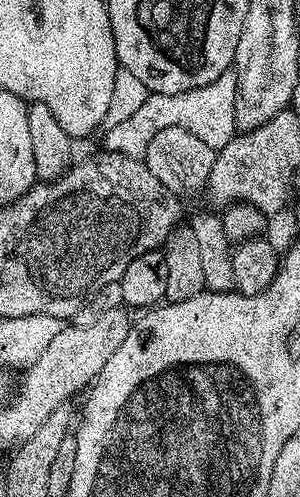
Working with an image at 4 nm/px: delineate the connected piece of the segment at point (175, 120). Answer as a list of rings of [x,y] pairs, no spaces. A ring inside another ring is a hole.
[[[230,69],[224,71],[211,85],[203,85],[199,89],[187,89],[187,93],[171,93],[170,95],[150,94],[143,105],[127,121],[120,122],[115,128],[104,132],[104,150],[124,155],[144,156],[147,145],[151,145],[151,137],[163,129],[187,129],[187,133],[195,133],[199,141],[211,145],[215,149],[226,147],[238,134],[235,121],[235,93],[237,92],[237,72]]]

